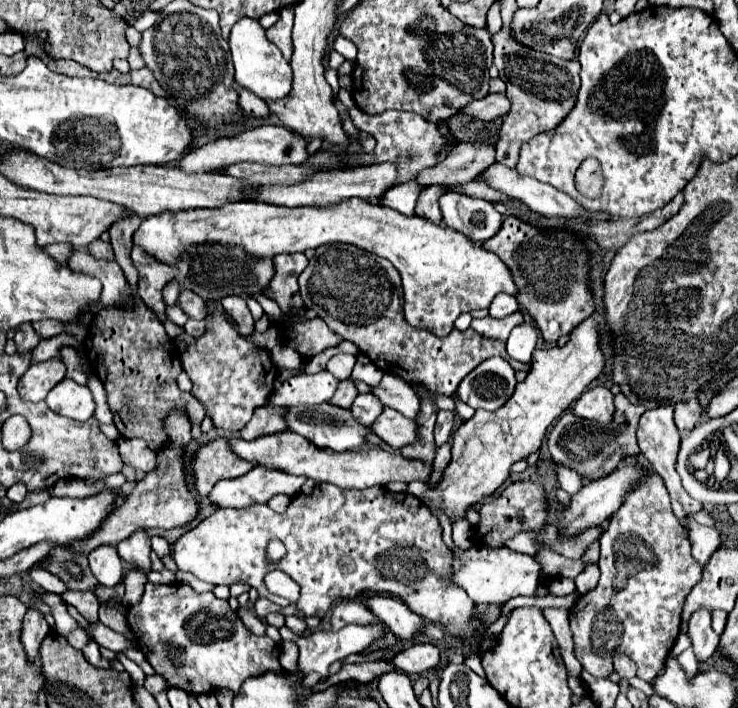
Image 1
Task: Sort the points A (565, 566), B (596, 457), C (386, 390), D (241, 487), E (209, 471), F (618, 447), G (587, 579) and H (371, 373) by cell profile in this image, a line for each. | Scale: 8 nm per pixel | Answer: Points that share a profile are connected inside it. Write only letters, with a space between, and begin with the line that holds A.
A
B F
C
D
E
G
H

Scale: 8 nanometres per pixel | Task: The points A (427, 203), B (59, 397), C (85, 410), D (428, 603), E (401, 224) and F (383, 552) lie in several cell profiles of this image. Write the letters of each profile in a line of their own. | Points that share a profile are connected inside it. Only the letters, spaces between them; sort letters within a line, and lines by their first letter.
A
B C
D F
E

